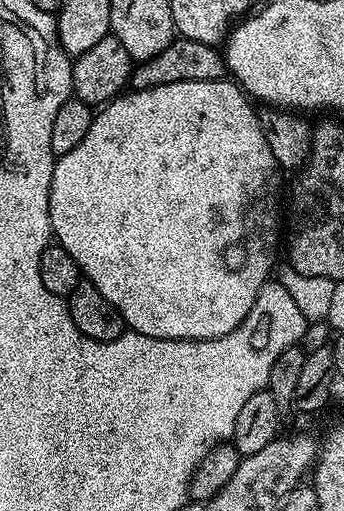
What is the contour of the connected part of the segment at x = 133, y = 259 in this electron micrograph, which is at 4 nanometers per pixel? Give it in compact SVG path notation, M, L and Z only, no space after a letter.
M231 79L206 81L205 83L169 83L165 87L127 91L102 106L92 116L91 126L89 132L85 135L85 139L81 139L81 143L77 143L77 147L73 147L73 151L69 151L57 158L53 179L51 180L51 190L49 191L49 219L51 220L51 231L54 240L70 255L73 263L77 263L80 274L86 278L90 285L97 287L97 291L101 291L103 298L123 316L128 330L141 335L156 337L157 339L173 339L174 341L212 341L221 335L229 335L241 324L245 319L245 315L249 315L261 287L272 276L271 268L275 265L275 248L278 245L280 248L281 245L281 209L279 213L279 176L281 176L281 170L279 164L273 159L273 151L269 151L269 143L265 143L265 131L259 122L259 113L254 107L256 108L247 94Z

